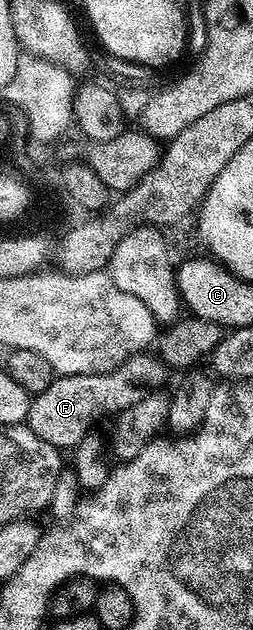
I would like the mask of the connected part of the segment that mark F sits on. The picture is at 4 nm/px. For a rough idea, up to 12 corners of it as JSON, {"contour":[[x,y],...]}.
{"contour":[[142,351],[109,372],[56,376],[26,428],[75,449],[92,425],[162,388]]}

